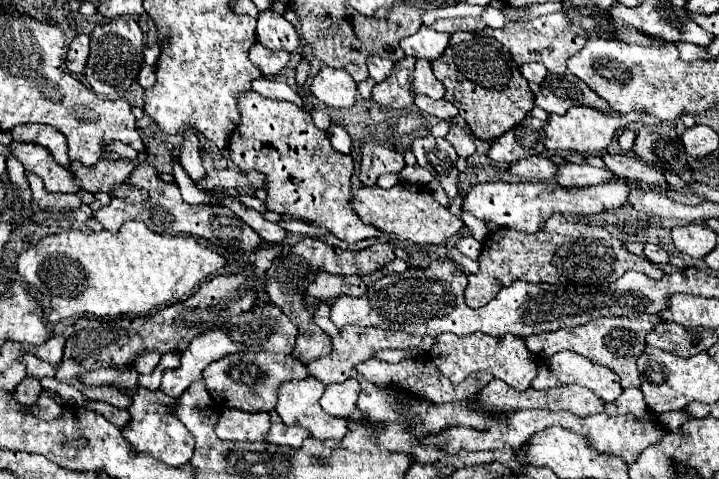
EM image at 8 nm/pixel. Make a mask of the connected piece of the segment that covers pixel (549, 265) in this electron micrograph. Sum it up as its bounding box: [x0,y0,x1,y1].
[466,214,664,308]

